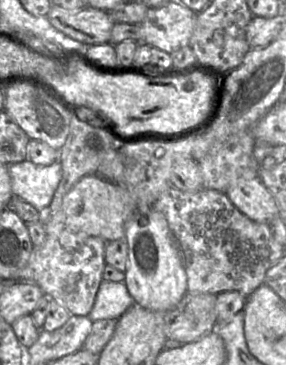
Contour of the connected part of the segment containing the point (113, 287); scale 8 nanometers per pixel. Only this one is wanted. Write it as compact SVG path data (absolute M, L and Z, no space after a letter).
M102 280L88 317L92 322L119 319L134 303L124 282Z

